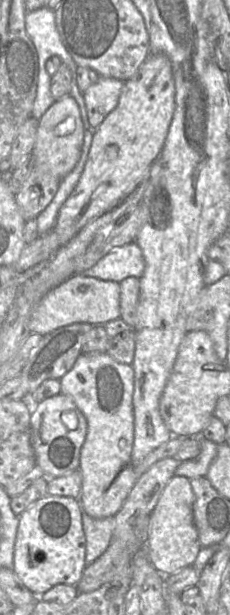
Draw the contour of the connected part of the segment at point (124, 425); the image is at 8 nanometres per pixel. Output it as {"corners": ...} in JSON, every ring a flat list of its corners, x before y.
{"corners":[[81,353,74,366,61,379,61,392,73,399,87,421,87,434,80,451,79,471,82,476,82,489,79,502,83,510,96,519,115,516,131,492,140,476,157,461,175,457,181,448,184,438,172,438,149,453,144,460,134,465,131,460,134,441,133,391,134,370,131,365,114,360,108,353]]}

